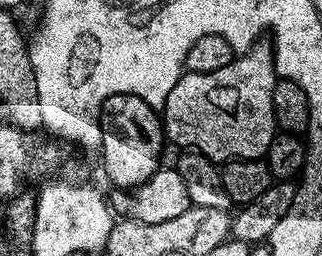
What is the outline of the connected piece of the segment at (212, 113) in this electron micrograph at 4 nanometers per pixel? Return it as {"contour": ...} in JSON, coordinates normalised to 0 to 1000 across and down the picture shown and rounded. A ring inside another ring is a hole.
{"contour":[[[823,152],[801,168],[795,223],[755,250],[724,238],[661,289],[568,281],[503,387],[506,523],[559,582],[599,578],[668,637],[817,617],[863,523],[845,402],[860,313],[848,172]]]}

